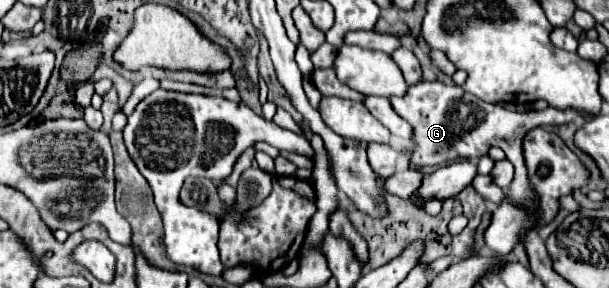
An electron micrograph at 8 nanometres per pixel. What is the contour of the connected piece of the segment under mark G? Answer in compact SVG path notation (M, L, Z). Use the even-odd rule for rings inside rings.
M418 82L406 90L400 98L390 98L392 108L398 116L402 116L412 126L412 168L420 170L426 166L446 166L456 160L480 158L488 152L488 148L498 146L506 152L506 158L514 164L516 174L508 188L508 196L516 204L530 206L534 194L530 192L528 174L522 156L522 138L528 130L536 126L554 126L554 124L570 124L592 118L592 114L580 114L580 110L556 110L548 106L546 110L530 110L530 112L510 112L498 104L488 104L474 94L466 94L460 86L446 86L440 82Z

